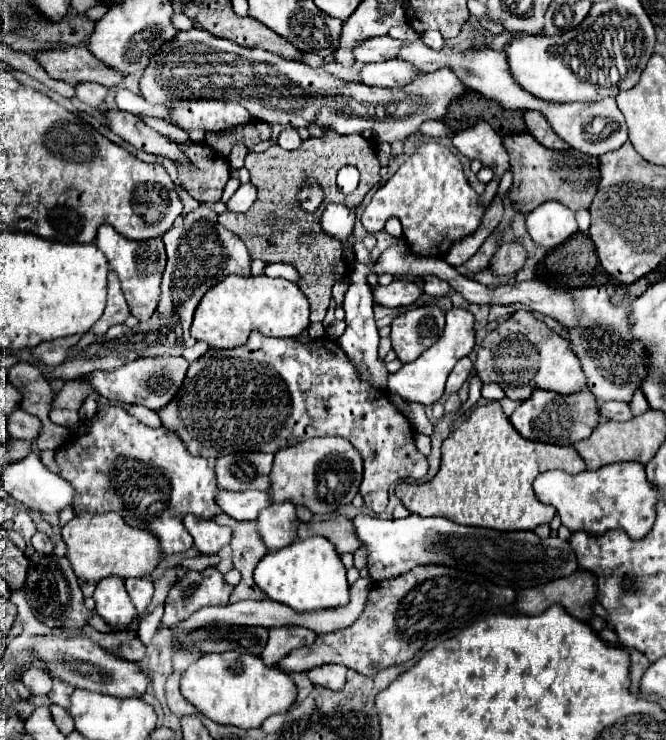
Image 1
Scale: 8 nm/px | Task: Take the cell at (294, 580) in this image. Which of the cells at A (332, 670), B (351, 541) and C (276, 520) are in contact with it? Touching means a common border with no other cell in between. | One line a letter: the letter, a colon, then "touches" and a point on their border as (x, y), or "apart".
A: apart
B: touches (332, 545)
C: touches (282, 547)

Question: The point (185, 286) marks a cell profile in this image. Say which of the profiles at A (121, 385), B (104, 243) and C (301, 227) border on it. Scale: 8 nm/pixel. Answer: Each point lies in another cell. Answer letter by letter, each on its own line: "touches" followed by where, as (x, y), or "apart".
A: touches (132, 361)
B: touches (160, 281)
C: touches (237, 235)

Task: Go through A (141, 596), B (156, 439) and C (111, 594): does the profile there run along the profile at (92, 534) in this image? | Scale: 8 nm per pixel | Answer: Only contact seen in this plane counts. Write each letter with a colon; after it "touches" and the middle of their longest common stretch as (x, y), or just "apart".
A: touches (136, 577)
B: touches (129, 525)
C: touches (110, 575)

